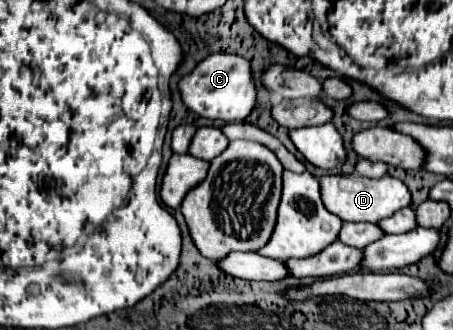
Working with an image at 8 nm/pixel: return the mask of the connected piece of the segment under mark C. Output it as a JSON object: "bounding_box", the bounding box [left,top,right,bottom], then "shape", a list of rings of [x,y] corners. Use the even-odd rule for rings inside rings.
{"bounding_box":[178,53,256,121],"shape":[[[232,53],[208,55],[192,69],[190,75],[180,79],[178,89],[184,105],[206,119],[222,119],[222,121],[246,119],[256,105],[256,87],[252,83],[250,63],[244,57]]]}

